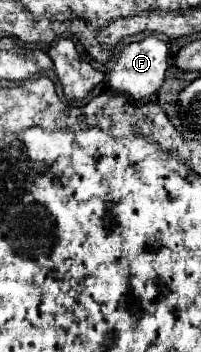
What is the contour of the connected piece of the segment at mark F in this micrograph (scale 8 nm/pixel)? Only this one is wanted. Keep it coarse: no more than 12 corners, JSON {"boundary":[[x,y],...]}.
{"boundary":[[156,35],[128,43],[106,75],[140,101],[160,89],[168,45]]}

